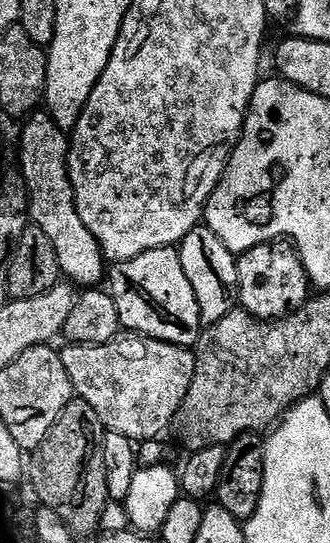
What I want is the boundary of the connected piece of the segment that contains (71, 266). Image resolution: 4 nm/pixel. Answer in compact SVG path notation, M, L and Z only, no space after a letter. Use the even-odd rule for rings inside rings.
M48 113L28 116L21 131L21 164L19 170L29 190L29 217L32 226L43 229L55 247L55 256L61 267L61 275L70 284L81 289L93 289L106 278L107 260L95 241L91 229L83 225L75 205L75 193L69 180L70 136L55 125ZM106 266L106 267L105 267ZM78 283L78 284L77 284Z

